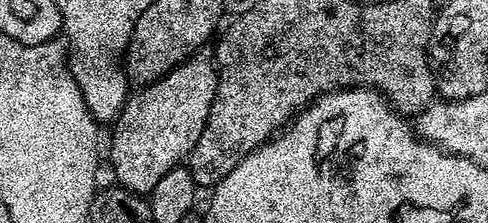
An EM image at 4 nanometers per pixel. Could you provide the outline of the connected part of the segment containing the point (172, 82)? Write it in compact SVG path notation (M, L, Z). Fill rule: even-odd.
M196 54L189 57L184 64L178 64L169 74L152 84L140 87L136 94L128 95L127 103L114 121L115 133L111 136L111 168L120 185L128 192L150 194L153 186L169 174L171 168L186 161L187 155L197 146L197 138L201 138L201 130L205 130L205 122L209 118L209 110L213 106L213 98L219 81L219 69L210 55Z

